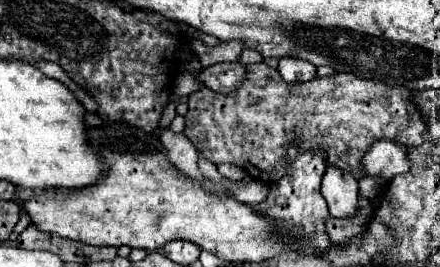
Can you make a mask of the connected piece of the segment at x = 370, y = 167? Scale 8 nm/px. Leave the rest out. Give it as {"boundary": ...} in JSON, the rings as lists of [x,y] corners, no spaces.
{"boundary":[[[393,141],[373,143],[365,153],[361,167],[365,169],[367,177],[391,181],[395,175],[407,173],[407,149],[403,149],[403,145],[395,145]]]}

